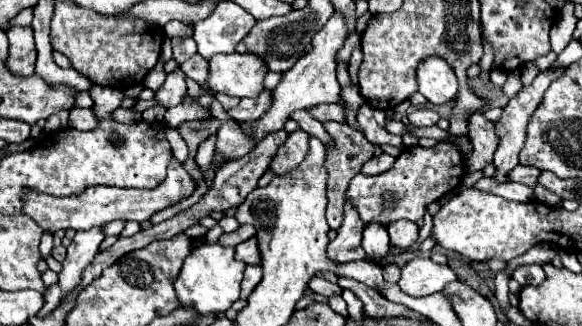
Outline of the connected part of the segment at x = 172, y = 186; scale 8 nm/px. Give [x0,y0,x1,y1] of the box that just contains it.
[23,158,193,232]

